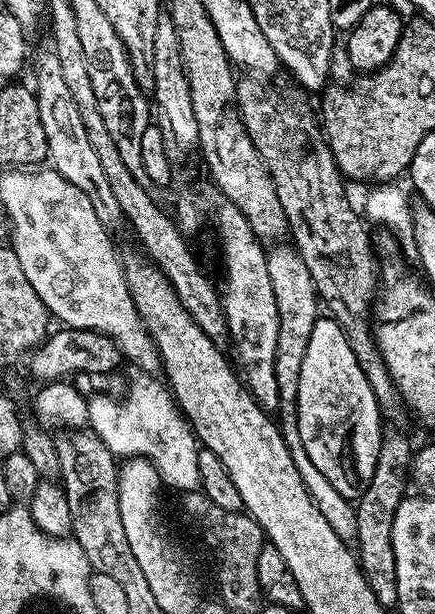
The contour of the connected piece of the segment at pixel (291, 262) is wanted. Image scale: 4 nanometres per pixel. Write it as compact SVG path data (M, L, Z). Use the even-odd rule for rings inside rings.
M279 243L272 246L275 248L272 249L271 247L267 253L267 271L271 275L271 289L274 290L275 305L279 312L279 334L275 359L275 379L279 386L280 401L277 410L277 424L281 428L281 435L284 437L288 452L291 453L291 461L294 462L295 469L299 469L299 477L303 477L303 485L308 489L309 495L313 498L313 504L317 506L319 513L323 513L323 517L327 517L327 525L331 525L331 529L335 529L335 533L339 538L353 541L357 537L356 506L346 496L341 495L339 489L335 489L335 485L331 485L331 481L327 481L327 477L323 477L323 473L319 473L319 469L315 469L315 464L311 462L311 457L308 456L307 449L304 448L302 438L299 435L297 417L299 372L302 369L304 354L307 353L307 344L311 339L311 330L314 328L315 321L319 318L319 296L317 290L314 289L314 282L311 281L310 270L307 269L307 265L301 255L298 254L294 246L283 244Z

